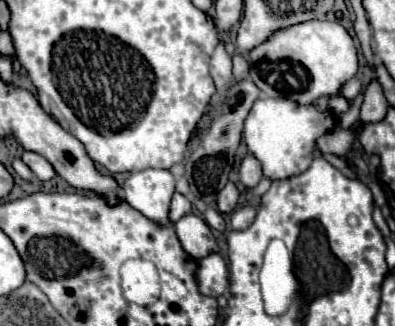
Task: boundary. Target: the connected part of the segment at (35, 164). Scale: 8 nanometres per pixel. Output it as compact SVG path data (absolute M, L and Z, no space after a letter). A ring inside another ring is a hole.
M24 152L22 154L22 160L30 166L30 170L40 178L40 180L52 180L54 176L56 176L56 172L54 172L54 168L52 168L52 164L44 158L44 156L40 156L40 154L34 154L34 152Z

